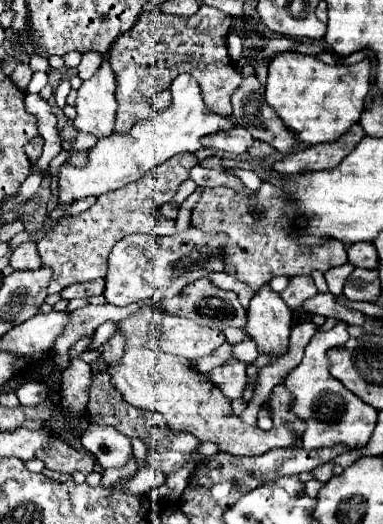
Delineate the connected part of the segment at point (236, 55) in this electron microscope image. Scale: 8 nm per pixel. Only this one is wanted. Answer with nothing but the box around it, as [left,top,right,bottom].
[227,33,243,63]

